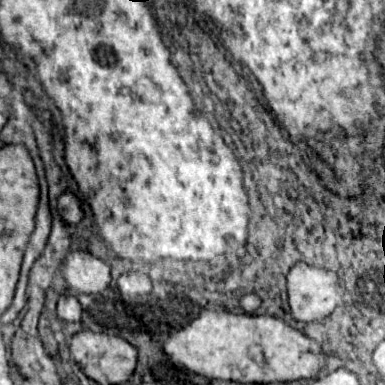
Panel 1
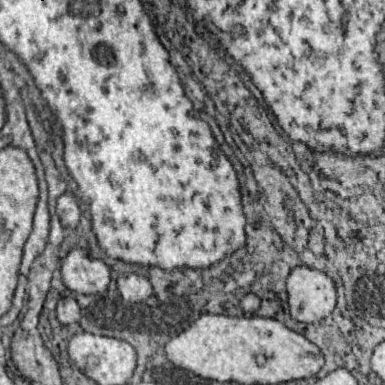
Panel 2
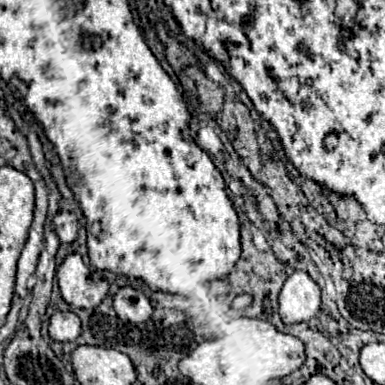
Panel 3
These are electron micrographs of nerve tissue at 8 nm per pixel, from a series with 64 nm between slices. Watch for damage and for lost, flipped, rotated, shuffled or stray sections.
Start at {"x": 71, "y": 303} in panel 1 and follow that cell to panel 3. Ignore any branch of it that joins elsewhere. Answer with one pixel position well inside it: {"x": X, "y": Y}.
{"x": 66, "y": 327}

